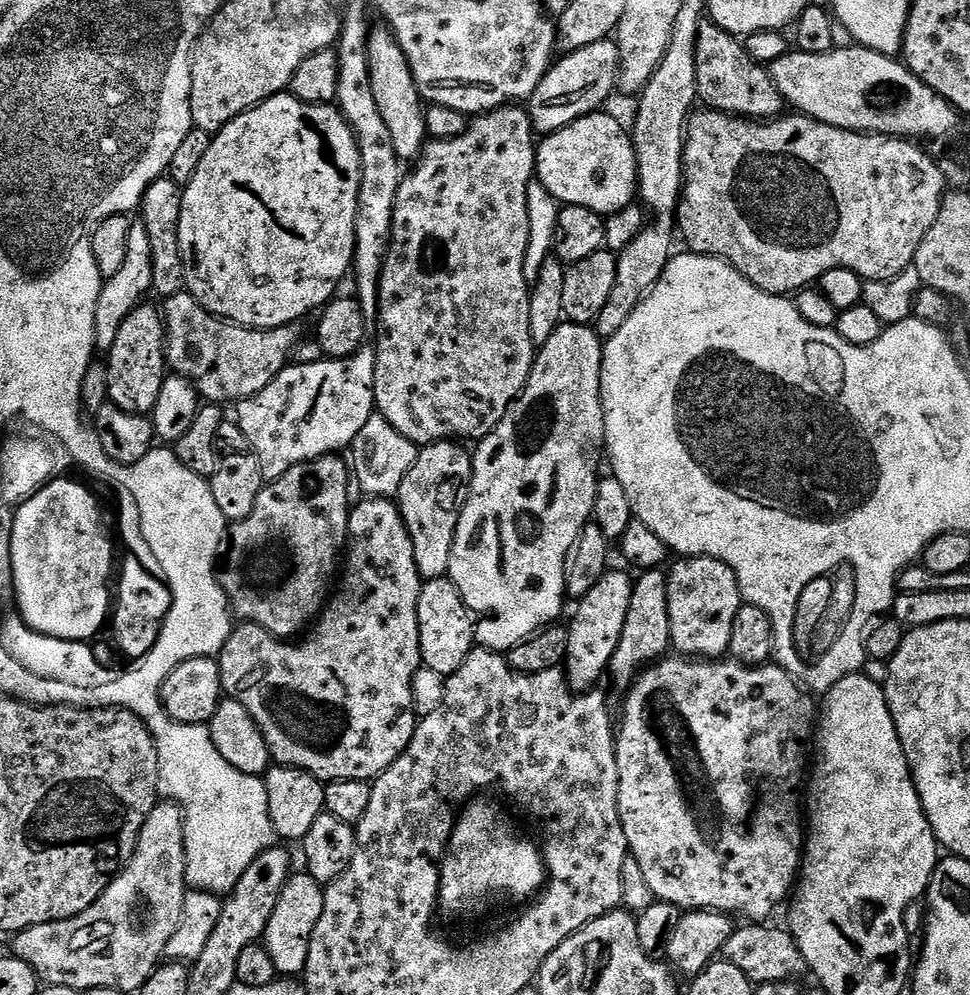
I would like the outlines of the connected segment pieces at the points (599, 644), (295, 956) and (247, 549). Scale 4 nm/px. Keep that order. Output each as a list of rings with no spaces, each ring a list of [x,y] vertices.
[[[605,571],[604,577],[586,593],[579,597],[576,617],[568,628],[568,655],[566,657],[566,675],[568,685],[577,694],[583,694],[600,680],[600,675],[609,671],[612,655],[619,646],[622,630],[630,609],[633,577],[624,572]]]
[[[307,874],[289,875],[262,937],[264,949],[270,954],[270,962],[274,962],[281,977],[296,978],[303,973],[310,946],[310,934],[314,934],[314,926],[318,926],[318,918],[322,918],[323,905],[324,888],[316,879]]]
[[[329,454],[286,470],[286,474],[261,490],[251,514],[231,525],[230,543],[218,568],[218,579],[222,590],[228,595],[231,611],[241,621],[265,628],[277,638],[296,638],[319,617],[329,599],[334,577],[342,564],[342,553],[348,543],[350,468],[340,458],[339,455]]]

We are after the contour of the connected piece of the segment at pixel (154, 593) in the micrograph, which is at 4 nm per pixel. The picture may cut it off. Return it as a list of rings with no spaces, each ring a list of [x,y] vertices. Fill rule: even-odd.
[[[133,556],[127,557],[118,572],[118,588],[110,612],[110,628],[121,652],[137,660],[144,657],[156,644],[166,613],[172,605],[172,596],[163,579],[154,577]],[[120,576],[120,580],[119,580]]]

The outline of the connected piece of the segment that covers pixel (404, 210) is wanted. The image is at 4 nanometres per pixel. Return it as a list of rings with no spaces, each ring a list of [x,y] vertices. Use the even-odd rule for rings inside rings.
[[[505,106],[495,108],[492,112],[482,112],[471,117],[467,130],[461,136],[455,136],[449,140],[433,139],[431,142],[425,143],[423,152],[420,153],[415,161],[412,173],[405,175],[400,182],[400,189],[396,195],[394,202],[394,210],[392,211],[392,239],[388,245],[388,257],[384,259],[384,269],[380,275],[380,287],[378,289],[378,317],[380,316],[380,341],[374,347],[374,355],[376,358],[376,412],[398,432],[402,434],[414,445],[423,446],[425,444],[439,444],[441,442],[468,442],[464,440],[472,440],[471,442],[479,442],[485,436],[490,435],[498,426],[498,422],[502,422],[502,418],[508,412],[508,407],[519,396],[520,391],[526,386],[526,382],[530,378],[530,370],[532,364],[536,361],[538,351],[537,345],[532,343],[532,335],[530,334],[530,281],[524,273],[524,260],[527,254],[528,238],[530,236],[530,218],[527,212],[527,187],[530,186],[534,179],[536,170],[536,146],[537,141],[532,140],[534,137],[534,129],[532,126],[532,117],[527,111],[524,112],[520,106]]]

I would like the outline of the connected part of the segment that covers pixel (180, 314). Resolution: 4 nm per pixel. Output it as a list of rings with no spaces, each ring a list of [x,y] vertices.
[[[182,290],[163,301],[164,359],[167,367],[175,375],[183,376],[196,387],[197,393],[205,401],[221,406],[235,405],[237,402],[258,394],[282,369],[289,367],[290,357],[301,343],[299,327],[283,328],[242,328],[220,317],[212,315],[192,297],[191,292]]]

